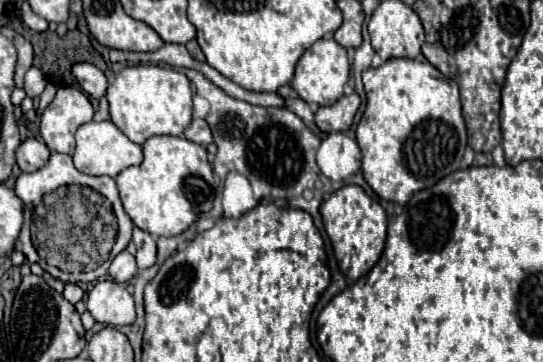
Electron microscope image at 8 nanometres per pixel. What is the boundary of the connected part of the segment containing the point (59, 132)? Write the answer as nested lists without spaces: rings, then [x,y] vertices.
[[[60,87],[54,101],[46,107],[40,123],[40,135],[50,151],[74,153],[74,133],[80,125],[92,121],[94,109],[88,97],[74,87]]]

